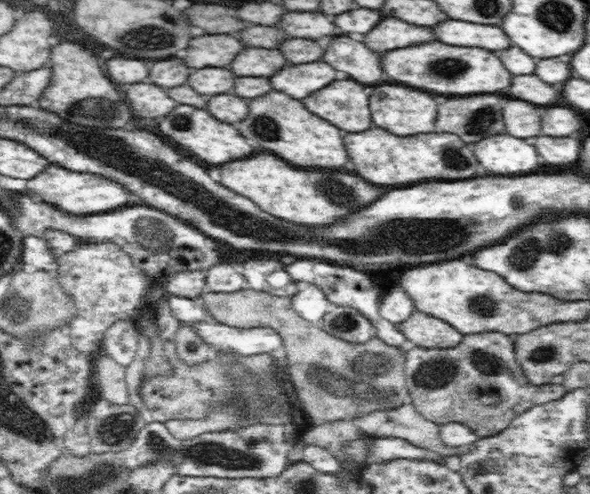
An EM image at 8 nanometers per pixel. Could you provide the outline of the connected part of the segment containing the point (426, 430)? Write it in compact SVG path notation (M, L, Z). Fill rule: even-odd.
M406 401L392 409L371 410L368 413L354 415L353 420L362 428L368 437L398 437L412 445L423 447L441 456L450 456L462 453L464 447L446 447L438 437L439 425L428 421L416 409L414 404Z

